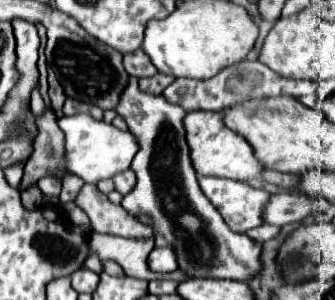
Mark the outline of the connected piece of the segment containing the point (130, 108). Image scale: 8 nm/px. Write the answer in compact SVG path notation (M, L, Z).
M130 77L116 113L126 119L128 129L140 147L130 165L136 171L136 187L122 199L122 207L130 215L148 213L154 219L154 231L162 233L176 249L180 269L192 277L236 281L252 277L260 269L260 245L244 233L230 231L222 215L202 193L190 161L190 147L186 143L186 129L182 123L186 109L164 97L142 93L138 89L138 81Z

